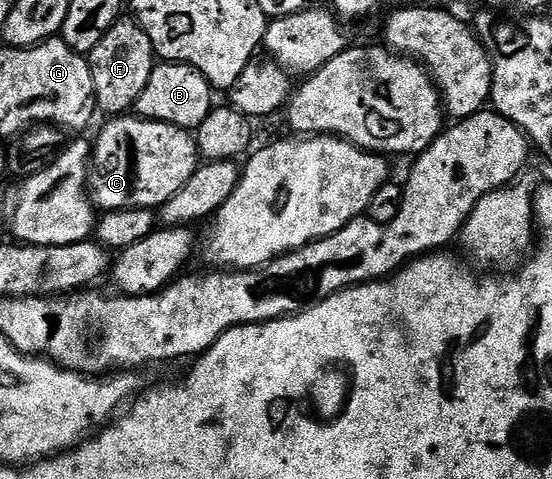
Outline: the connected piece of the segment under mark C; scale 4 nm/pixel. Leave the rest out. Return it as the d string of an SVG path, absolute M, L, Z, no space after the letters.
M135 114L117 116L107 123L94 139L90 165L92 202L104 212L122 212L127 208L159 209L190 182L201 163L197 137L189 129L145 120Z

